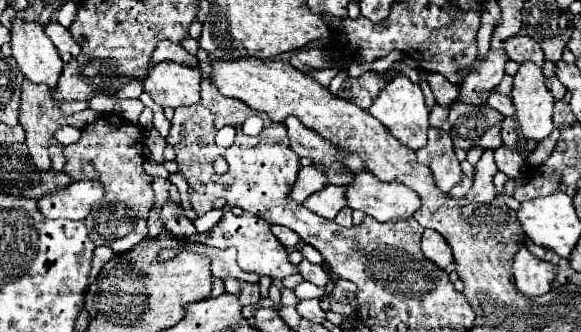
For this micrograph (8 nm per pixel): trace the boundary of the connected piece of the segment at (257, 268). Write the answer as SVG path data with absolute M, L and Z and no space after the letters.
M231 211L225 213L221 217L221 221L213 227L211 235L199 233L195 235L195 239L199 243L205 243L209 247L217 247L217 249L227 249L227 247L235 247L237 249L237 263L243 271L249 273L257 273L257 275L269 275L271 279L285 279L289 275L297 275L297 265L293 265L289 261L289 253L287 249L277 241L277 237L271 233L271 225L267 221L263 221L257 215L251 215L249 211L243 211L241 215L233 215Z

